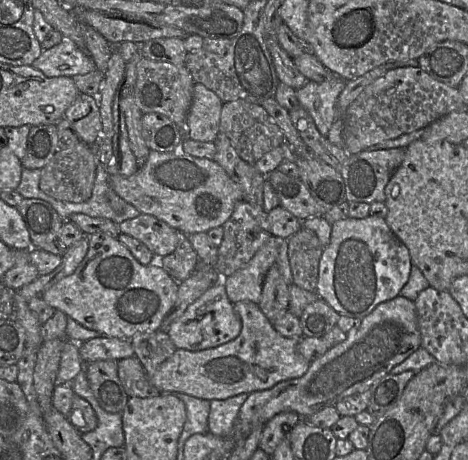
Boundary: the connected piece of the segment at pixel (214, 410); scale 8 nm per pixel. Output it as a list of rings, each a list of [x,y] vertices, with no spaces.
[[[239,394],[226,400],[211,400],[208,431],[216,436],[232,438],[236,434],[240,408],[249,394]]]

